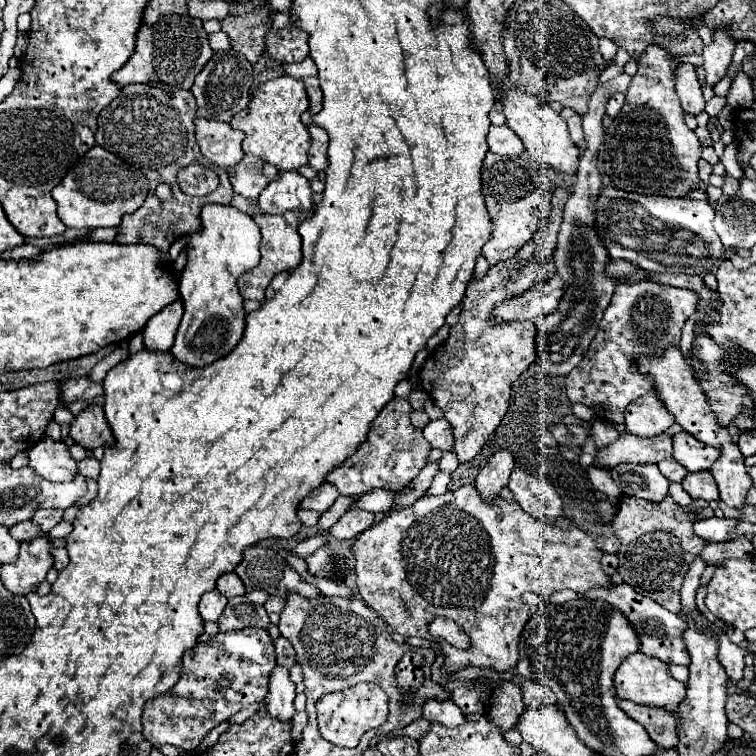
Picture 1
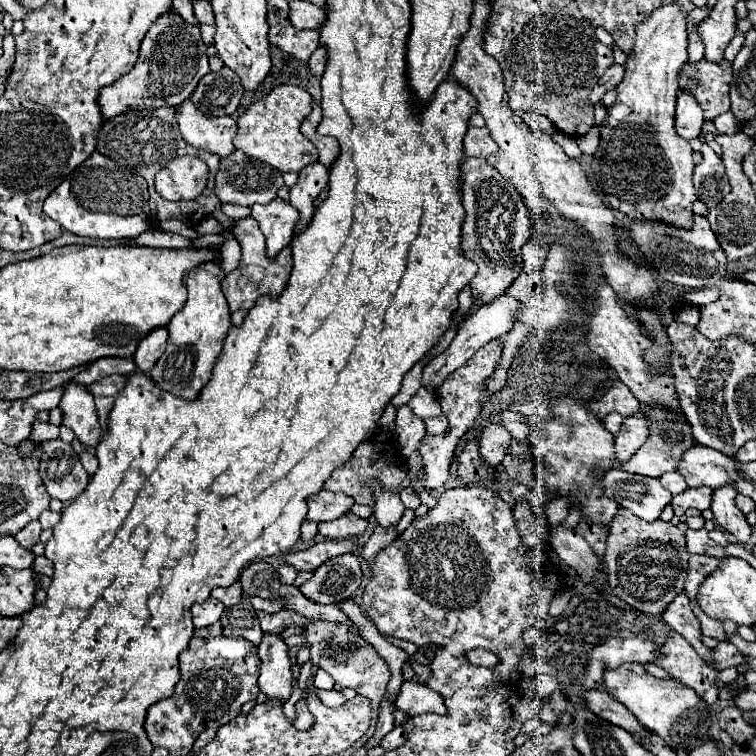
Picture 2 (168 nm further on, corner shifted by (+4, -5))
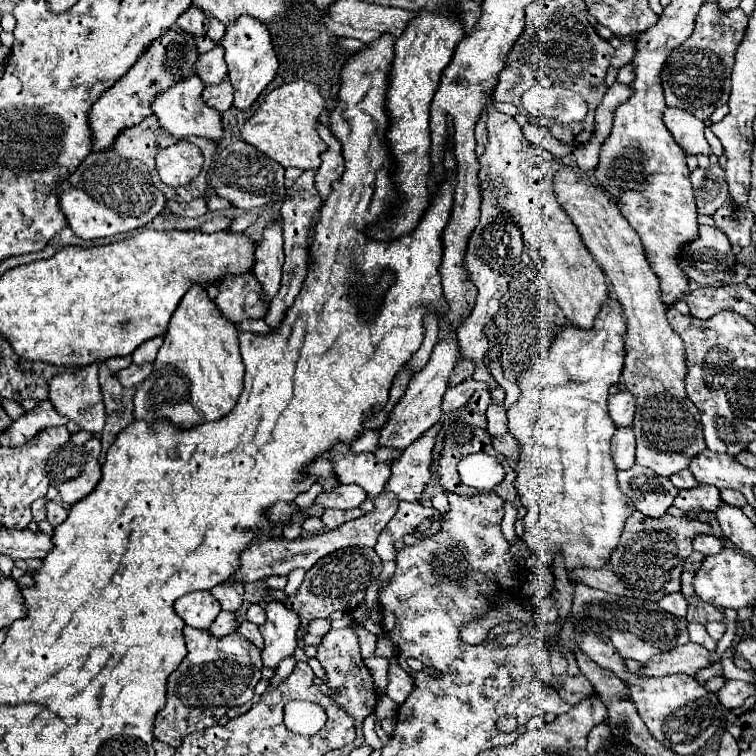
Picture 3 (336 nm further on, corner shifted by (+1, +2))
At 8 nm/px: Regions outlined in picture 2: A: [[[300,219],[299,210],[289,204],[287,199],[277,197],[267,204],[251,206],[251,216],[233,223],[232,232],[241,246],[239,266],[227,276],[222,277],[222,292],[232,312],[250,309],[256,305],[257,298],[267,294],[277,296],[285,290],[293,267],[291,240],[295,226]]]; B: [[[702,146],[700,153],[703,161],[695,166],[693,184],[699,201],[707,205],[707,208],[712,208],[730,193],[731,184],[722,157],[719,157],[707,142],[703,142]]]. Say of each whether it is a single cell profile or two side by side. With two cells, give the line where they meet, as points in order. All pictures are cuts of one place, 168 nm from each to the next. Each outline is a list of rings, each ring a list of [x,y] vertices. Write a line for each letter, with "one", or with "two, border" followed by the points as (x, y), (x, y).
A: two, border (251, 216), (257, 221), (264, 235), (269, 255), (273, 255), (284, 246), (289, 246)
B: one

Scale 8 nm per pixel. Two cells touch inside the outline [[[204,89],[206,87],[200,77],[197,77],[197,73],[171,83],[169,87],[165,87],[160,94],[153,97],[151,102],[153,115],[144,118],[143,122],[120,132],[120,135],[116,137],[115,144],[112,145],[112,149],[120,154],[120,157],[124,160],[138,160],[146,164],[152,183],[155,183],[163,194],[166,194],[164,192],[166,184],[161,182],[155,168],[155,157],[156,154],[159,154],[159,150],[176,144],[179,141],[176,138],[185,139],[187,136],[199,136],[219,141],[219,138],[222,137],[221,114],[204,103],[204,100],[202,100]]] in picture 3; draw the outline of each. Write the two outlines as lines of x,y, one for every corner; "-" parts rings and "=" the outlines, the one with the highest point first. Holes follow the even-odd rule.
197,73
186,78
181,78
169,87
165,87
160,94
155,95
151,102
153,117
157,118
161,129
167,130
169,134
178,139
185,139
187,136
199,136
209,140
219,141
223,134
221,114
207,106
202,100
202,92
206,89
=
150,115
144,118
143,122
120,132
112,149
124,160
138,160
146,164
152,183
155,183
156,187
166,194
164,192
166,184
161,182
155,168
155,157
159,154
159,150
173,146
178,141
167,130
161,129
157,118

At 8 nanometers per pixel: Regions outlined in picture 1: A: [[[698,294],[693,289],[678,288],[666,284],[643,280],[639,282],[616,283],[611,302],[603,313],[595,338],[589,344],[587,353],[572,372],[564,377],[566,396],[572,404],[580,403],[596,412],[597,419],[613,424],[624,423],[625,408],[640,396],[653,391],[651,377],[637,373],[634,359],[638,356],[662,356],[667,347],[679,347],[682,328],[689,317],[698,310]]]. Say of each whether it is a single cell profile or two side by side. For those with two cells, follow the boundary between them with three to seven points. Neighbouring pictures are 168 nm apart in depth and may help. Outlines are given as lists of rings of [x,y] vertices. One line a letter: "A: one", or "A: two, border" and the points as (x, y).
A: one

